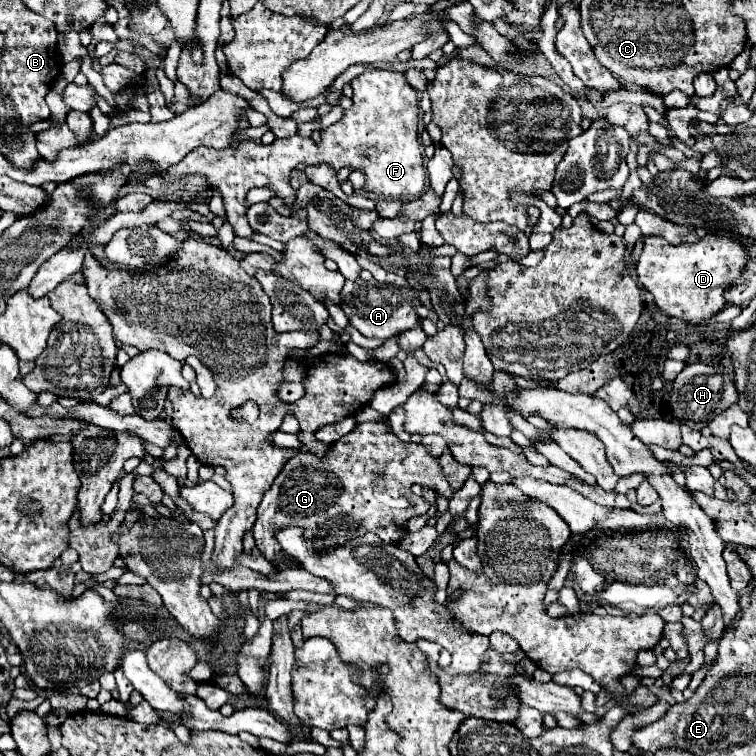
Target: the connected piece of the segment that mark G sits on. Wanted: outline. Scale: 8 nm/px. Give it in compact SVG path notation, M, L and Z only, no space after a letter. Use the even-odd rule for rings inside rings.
M360 423L352 433L334 443L320 463L312 453L296 453L286 463L258 507L258 519L254 523L256 547L278 569L286 561L298 563L276 543L274 533L284 527L302 527L304 541L312 551L330 551L348 545L366 533L376 533L388 545L400 545L408 531L408 519L422 516L430 508L410 487L416 481L440 479L446 477L438 459L432 459L422 445L398 441L386 423ZM322 471L334 475L320 475Z

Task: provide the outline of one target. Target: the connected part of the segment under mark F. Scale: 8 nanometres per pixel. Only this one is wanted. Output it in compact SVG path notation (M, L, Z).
M366 71L364 75L356 77L352 81L352 107L342 113L342 119L328 129L322 131L320 143L316 143L312 137L302 137L302 135L292 135L288 139L276 139L272 145L256 145L252 141L240 141L238 145L232 145L224 151L216 151L210 147L198 147L190 155L186 155L176 167L172 165L168 171L156 173L162 181L176 181L182 179L184 175L194 175L200 173L208 179L210 187L216 187L222 193L224 205L226 205L226 215L230 225L234 227L238 237L248 239L252 235L252 229L246 221L246 193L252 187L270 187L278 193L280 199L284 199L288 205L294 201L296 191L290 187L290 171L298 167L300 163L304 165L328 165L334 171L340 171L342 167L350 167L354 171L362 171L366 175L366 185L364 191L382 195L386 199L414 199L424 191L424 163L422 163L422 151L420 151L420 141L418 141L418 127L420 127L420 109L418 109L418 93L406 83L404 73L392 73L392 71Z

